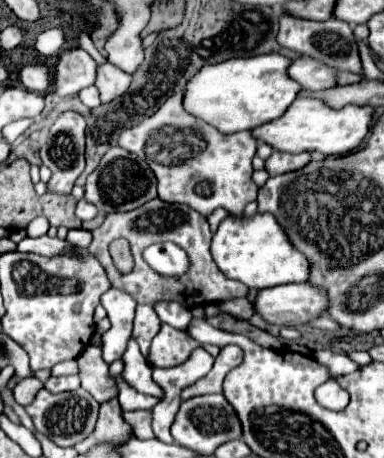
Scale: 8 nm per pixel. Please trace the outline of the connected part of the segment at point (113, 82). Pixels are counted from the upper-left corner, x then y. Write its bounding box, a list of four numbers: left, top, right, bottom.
[95,62,131,102]

